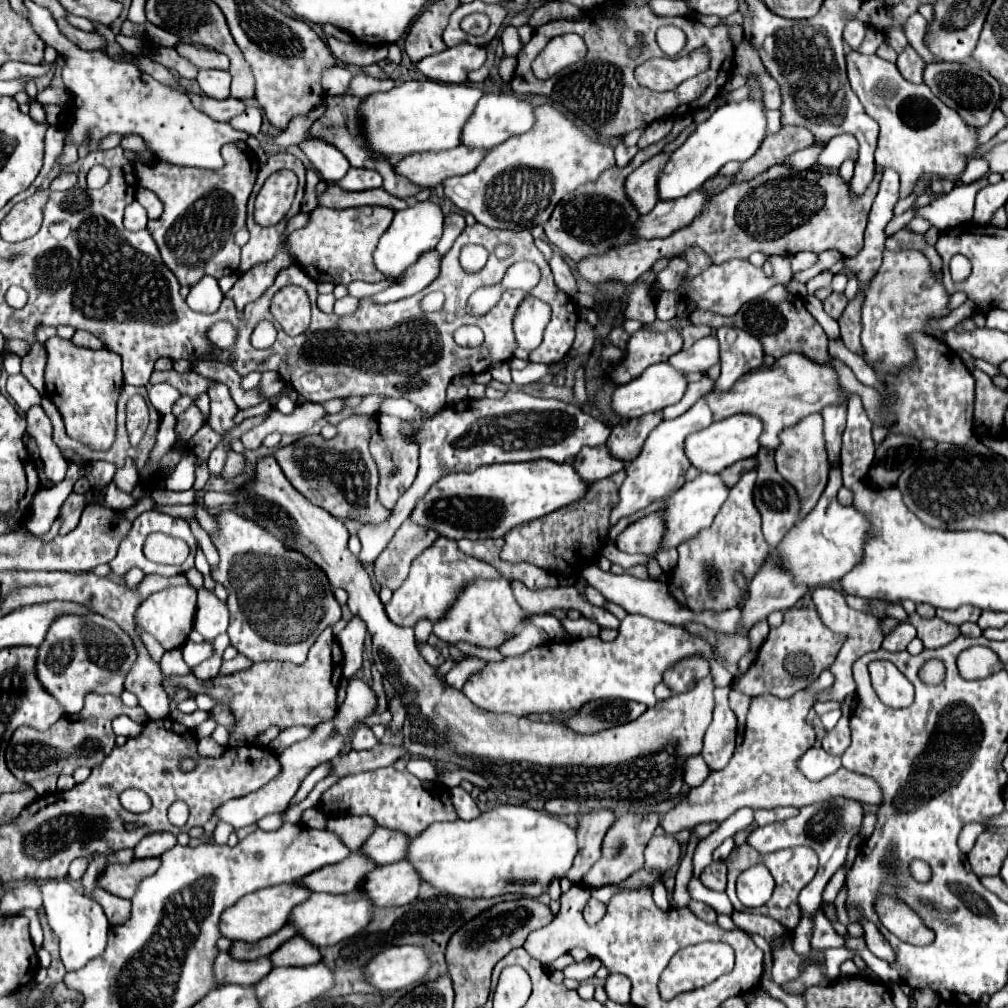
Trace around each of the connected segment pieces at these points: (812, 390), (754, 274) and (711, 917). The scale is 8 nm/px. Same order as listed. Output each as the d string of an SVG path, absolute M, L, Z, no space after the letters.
M789 353L777 359L771 367L759 367L755 371L745 373L735 387L721 395L709 395L709 407L715 413L715 419L725 419L731 417L733 413L751 413L757 415L765 423L765 431L761 435L761 445L769 449L777 449L781 445L779 433L785 427L797 425L801 419L821 413L827 405L841 405L847 403L851 393L847 393L841 383L839 375L833 367L833 361L825 363L813 363L811 359L805 359L801 353Z
M780 256L780 262L782 262L781 268L776 269L776 281L771 277L767 277L763 273L763 269L757 269L753 267L749 261L739 261L739 259L731 259L731 261L725 261L721 265L711 265L709 269L705 269L701 275L697 275L689 289L687 289L687 297L689 299L695 299L697 307L701 309L709 309L714 313L731 316L734 315L743 303L755 299L755 297L761 297L769 287L773 287L776 284L786 285L793 276L789 259L785 256Z
M691 901L689 905L687 905L697 917L701 917L701 919L705 919L705 921L715 921L715 917L717 917L717 911L713 909L713 907L709 907L709 905L705 905L705 903L695 903L695 901Z

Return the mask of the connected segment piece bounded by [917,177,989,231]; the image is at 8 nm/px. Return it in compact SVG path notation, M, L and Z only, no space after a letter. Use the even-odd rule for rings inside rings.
M983 177L975 183L969 183L969 185L955 185L951 193L947 193L945 197L939 197L931 205L919 209L917 215L929 219L933 223L933 227L937 227L939 231L953 229L961 223L971 221L975 195L979 189L983 189L987 185L989 185L987 177Z

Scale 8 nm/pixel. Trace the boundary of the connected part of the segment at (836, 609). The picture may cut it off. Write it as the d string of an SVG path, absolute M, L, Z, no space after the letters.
M815 587L813 589L813 603L817 605L817 611L823 619L823 623L831 629L831 631L837 631L837 633L845 633L847 635L847 641L843 643L835 663L829 667L829 671L833 671L835 675L835 685L829 693L821 693L819 695L819 701L829 701L829 699L835 699L835 701L843 701L847 695L853 695L857 691L857 683L853 679L853 663L869 653L869 651L877 651L881 647L881 641L883 641L883 635L879 631L879 619L873 617L873 615L867 615L863 611L853 611L847 607L845 599L843 599L843 593L841 591L835 591L833 587Z

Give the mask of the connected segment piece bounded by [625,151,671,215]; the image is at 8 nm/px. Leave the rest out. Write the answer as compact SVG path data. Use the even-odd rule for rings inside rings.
M659 153L651 157L647 163L637 167L625 181L627 195L631 203L637 207L639 213L649 213L657 205L657 175L661 175L665 161L671 157L671 153Z

